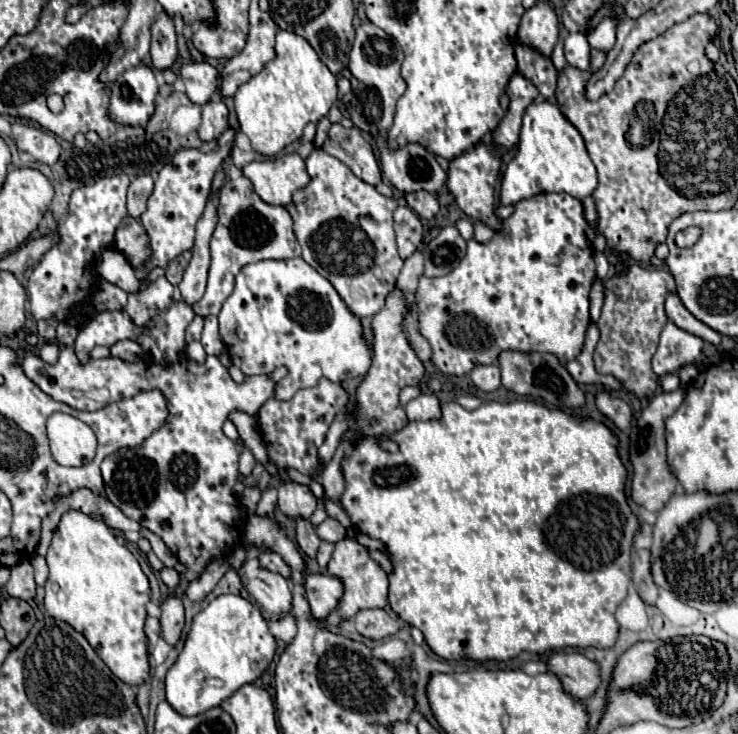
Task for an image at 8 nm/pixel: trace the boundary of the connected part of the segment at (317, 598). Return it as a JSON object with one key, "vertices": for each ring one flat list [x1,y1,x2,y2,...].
{"vertices":[[316,573,306,577,306,597,310,601,312,617,326,619,340,603,344,585,338,577,328,573]]}

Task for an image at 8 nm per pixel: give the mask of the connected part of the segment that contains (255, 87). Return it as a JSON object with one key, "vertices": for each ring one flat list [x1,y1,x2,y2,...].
{"vertices":[[278,31,274,51,276,57,234,95,240,131,248,135,254,151,268,157,298,141,306,123,320,121,336,101,336,77,316,57,308,41,296,37,296,33]]}

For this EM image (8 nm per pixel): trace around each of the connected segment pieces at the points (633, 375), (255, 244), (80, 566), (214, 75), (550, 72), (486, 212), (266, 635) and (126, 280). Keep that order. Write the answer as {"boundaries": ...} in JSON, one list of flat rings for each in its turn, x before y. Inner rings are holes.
{"boundaries":[[[630,265,626,271,616,273,604,281,606,299,598,319,600,341,594,351,596,371,602,375,612,375,638,399,650,397,658,391,660,377,652,371,650,359,656,353,662,327,668,321,664,313,664,301,674,291,674,277,666,269,642,269,640,265],[620,319,626,321,620,323]],[[231,155,227,158,230,161,228,185,224,185,224,189,220,189,218,195,218,223,210,239,212,261,208,269,208,285,200,303,192,305,194,313,200,317,194,317,194,321,188,325,186,343,200,339,204,317,220,313,220,305,232,293,234,277,244,265,264,261,264,259,292,259,292,257,300,257,302,251,292,231,290,213,284,207,264,203,252,189,252,183,244,177,242,170,234,165]],[[80,511,62,515,46,555,50,577,44,585,46,613,80,631,110,671,128,685,148,681,148,639,144,633,150,583,136,557,118,545,104,521,94,521]],[[202,61,202,63,188,63,182,65,182,81,186,87,186,95,192,103,204,105,218,89,218,71]],[[522,43,516,45,516,61,518,61,518,73,526,77,546,101,552,101,558,79,552,61]],[[478,143,472,149,464,151,460,157,450,161,448,171,448,189,454,195,460,209,472,219,488,225,492,231,502,231,502,219,496,217,496,199,494,199,494,185,502,163,502,149,494,149,490,143]],[[218,595,194,617,184,649,166,675,166,699,178,713,204,713,210,707,220,705,224,697,230,697,240,685,256,681,268,669,274,651,276,639,260,609,248,599],[210,677,224,681,224,685,204,687,204,681]],[[106,249,102,253,98,273,102,279,118,285,126,293,136,293,140,289,140,281,136,279,132,265,126,261,126,257,118,249]]]}

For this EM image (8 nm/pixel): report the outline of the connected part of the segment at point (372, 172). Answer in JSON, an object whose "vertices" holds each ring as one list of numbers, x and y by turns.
{"vertices":[[334,123,328,131,328,139,324,141,322,149,332,157,340,159,346,167,350,167,350,171,358,179,370,185,378,185,382,181,372,145,356,127,346,129,340,123]]}

